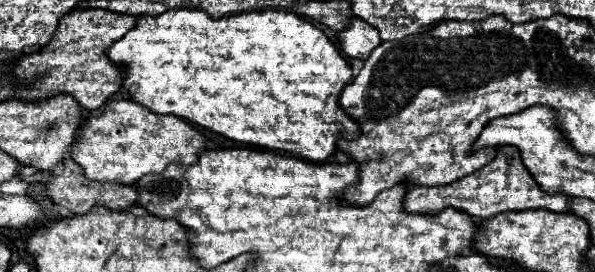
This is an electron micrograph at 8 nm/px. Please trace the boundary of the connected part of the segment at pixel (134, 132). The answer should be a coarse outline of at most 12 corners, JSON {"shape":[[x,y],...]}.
{"shape":[[130,101],[86,117],[72,159],[90,181],[136,185],[190,167],[208,139]]}

